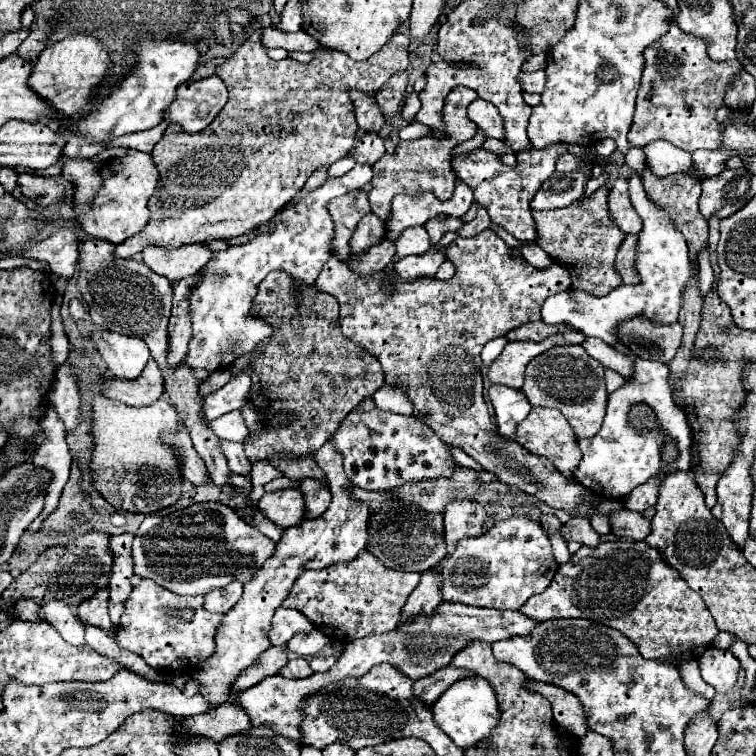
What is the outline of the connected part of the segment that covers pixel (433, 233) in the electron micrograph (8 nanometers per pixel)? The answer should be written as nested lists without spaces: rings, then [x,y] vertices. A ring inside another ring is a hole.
[[[447,216],[447,218],[431,218],[431,220],[425,222],[425,230],[429,234],[431,246],[437,246],[437,242],[443,238],[443,234],[455,232],[461,226],[463,226],[461,220],[459,218],[451,218],[451,216]]]

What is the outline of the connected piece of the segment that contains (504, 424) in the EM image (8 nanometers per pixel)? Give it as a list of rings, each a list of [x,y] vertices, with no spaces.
[[[491,386],[489,400],[495,410],[497,430],[503,438],[515,438],[515,428],[529,416],[531,404],[521,390],[507,386]]]

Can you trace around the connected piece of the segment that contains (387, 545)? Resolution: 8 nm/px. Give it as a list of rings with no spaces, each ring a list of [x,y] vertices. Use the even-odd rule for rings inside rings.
[[[349,486],[353,500],[369,506],[369,540],[367,550],[379,558],[387,568],[401,572],[425,572],[437,566],[447,556],[447,544],[443,538],[443,514],[419,510],[417,506],[405,506],[397,496],[389,492],[369,492]]]

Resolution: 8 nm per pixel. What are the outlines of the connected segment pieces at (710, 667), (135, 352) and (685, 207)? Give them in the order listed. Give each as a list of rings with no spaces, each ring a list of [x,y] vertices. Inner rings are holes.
[[[711,646],[703,658],[699,658],[699,668],[701,668],[701,678],[711,684],[717,692],[727,692],[733,688],[737,682],[739,674],[739,660],[731,654],[731,650],[721,650]]]
[[[95,330],[89,334],[89,338],[105,360],[107,368],[121,378],[137,378],[143,372],[147,360],[151,358],[147,344],[135,336],[125,336],[109,330]]]
[[[643,170],[641,178],[643,178],[643,184],[645,184],[645,190],[647,190],[649,198],[671,216],[671,220],[683,232],[683,236],[685,236],[685,240],[689,244],[689,254],[693,258],[697,258],[701,248],[707,244],[707,236],[709,236],[707,234],[707,222],[699,214],[699,208],[697,208],[699,206],[697,202],[699,202],[699,196],[701,196],[699,180],[695,180],[695,178],[687,176],[687,174],[671,174],[667,178],[657,178],[651,170]]]

